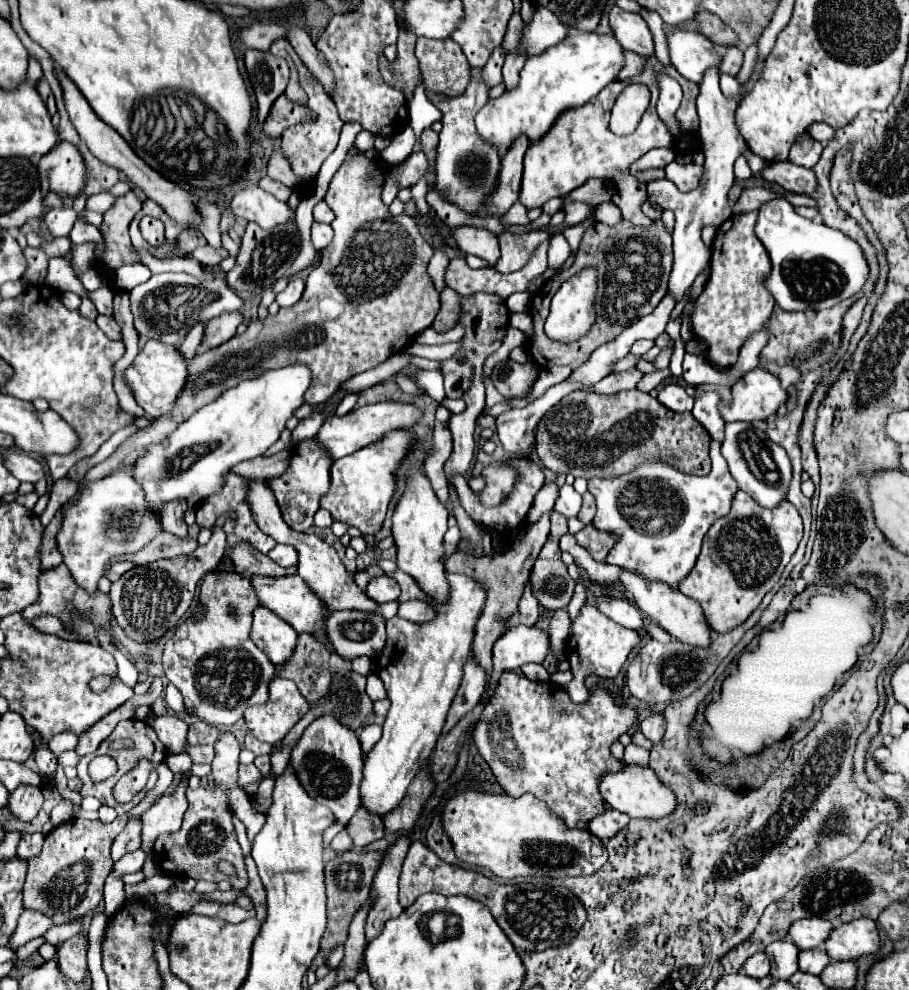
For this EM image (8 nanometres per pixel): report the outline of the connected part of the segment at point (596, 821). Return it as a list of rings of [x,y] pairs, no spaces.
[[[606,807],[602,815],[594,817],[594,819],[588,823],[588,829],[590,829],[596,837],[600,837],[602,841],[606,841],[606,839],[614,837],[620,829],[624,829],[628,821],[630,821],[630,819],[628,819],[626,815],[622,815],[620,811],[614,811],[612,807]]]

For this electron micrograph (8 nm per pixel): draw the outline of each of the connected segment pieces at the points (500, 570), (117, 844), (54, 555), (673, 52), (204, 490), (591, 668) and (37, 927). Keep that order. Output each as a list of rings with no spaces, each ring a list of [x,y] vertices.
[[[542,515],[538,523],[528,525],[528,533],[522,541],[510,545],[510,549],[498,551],[494,555],[484,555],[478,559],[470,559],[470,573],[474,577],[482,577],[486,579],[486,587],[488,587],[488,601],[484,605],[482,615],[478,617],[476,623],[476,637],[472,643],[472,655],[474,659],[478,659],[478,665],[486,671],[486,691],[488,691],[488,681],[492,675],[492,667],[490,667],[490,659],[492,659],[492,645],[494,641],[506,631],[506,627],[502,627],[502,615],[510,615],[510,611],[514,611],[514,607],[518,607],[518,599],[522,597],[524,585],[528,583],[530,577],[530,569],[534,565],[534,559],[538,557],[542,545],[546,543],[550,533],[550,515]]]
[[[130,815],[130,823],[112,845],[112,859],[118,861],[120,857],[124,857],[130,851],[136,851],[138,847],[140,847],[140,815]]]
[[[58,511],[58,515],[50,521],[50,525],[44,529],[44,535],[42,535],[42,547],[40,547],[40,571],[46,571],[46,569],[50,569],[50,567],[58,567],[60,563],[62,563],[62,555],[58,553],[58,549],[56,549],[56,531],[58,531],[58,527],[60,527],[60,519],[62,519],[62,515],[60,515],[60,511]]]
[[[676,29],[674,33],[668,35],[666,41],[672,65],[678,69],[678,73],[682,73],[682,77],[694,83],[700,83],[704,71],[720,65],[722,61],[720,51],[702,33]]]
[[[296,363],[282,369],[266,371],[250,381],[242,381],[234,389],[224,391],[216,401],[198,409],[188,421],[178,425],[178,429],[168,437],[166,443],[148,447],[148,453],[136,461],[134,477],[144,487],[146,499],[156,509],[162,509],[164,501],[188,499],[194,491],[204,499],[210,497],[214,491],[222,487],[222,477],[230,471],[232,465],[244,459],[254,459],[258,455],[264,455],[264,451],[278,441],[280,433],[286,427],[286,421],[304,403],[304,393],[310,389],[310,383],[312,383],[310,369],[304,363]]]
[[[582,605],[580,615],[570,621],[570,637],[568,637],[568,661],[574,673],[574,681],[570,685],[564,685],[564,689],[578,699],[580,695],[580,683],[584,683],[584,679],[588,675],[602,675],[602,677],[616,677],[626,661],[626,657],[630,655],[632,649],[640,647],[640,635],[634,629],[622,627],[618,623],[614,623],[612,619],[608,619],[606,615],[602,615],[594,605]]]
[[[24,909],[24,913],[20,915],[18,919],[18,927],[14,931],[14,935],[10,937],[10,943],[8,943],[8,949],[16,951],[18,947],[22,947],[24,943],[36,939],[36,937],[42,937],[48,929],[52,927],[52,921],[38,913],[38,911],[28,911]]]

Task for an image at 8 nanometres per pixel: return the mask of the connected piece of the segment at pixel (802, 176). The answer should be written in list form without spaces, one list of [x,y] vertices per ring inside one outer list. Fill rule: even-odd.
[[[788,161],[786,163],[770,163],[766,169],[762,169],[760,177],[774,181],[792,193],[814,195],[814,191],[816,191],[816,177],[814,177],[812,169],[798,167]]]

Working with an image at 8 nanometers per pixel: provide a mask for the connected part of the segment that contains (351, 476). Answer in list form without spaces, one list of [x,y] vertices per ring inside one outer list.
[[[386,433],[378,443],[334,461],[330,469],[330,489],[320,499],[320,505],[328,509],[334,519],[356,525],[362,535],[374,535],[382,527],[388,503],[396,489],[394,471],[412,443],[414,435],[410,433]]]

